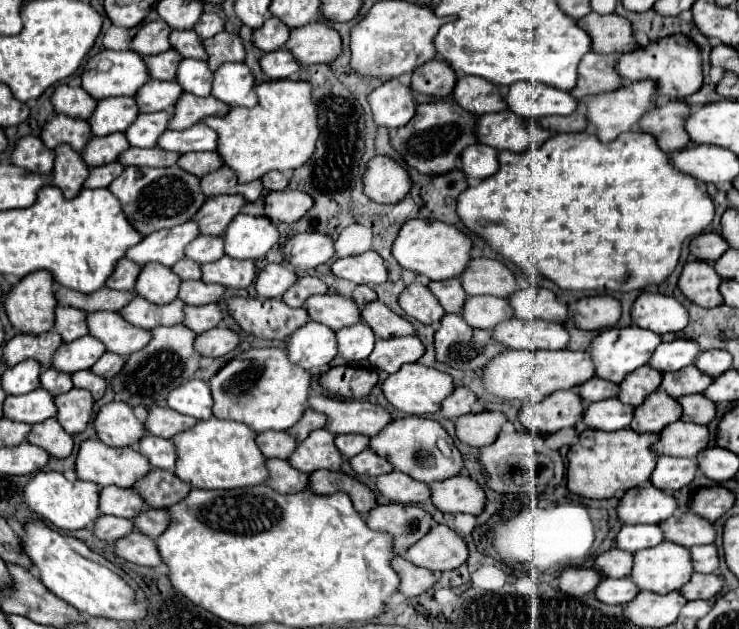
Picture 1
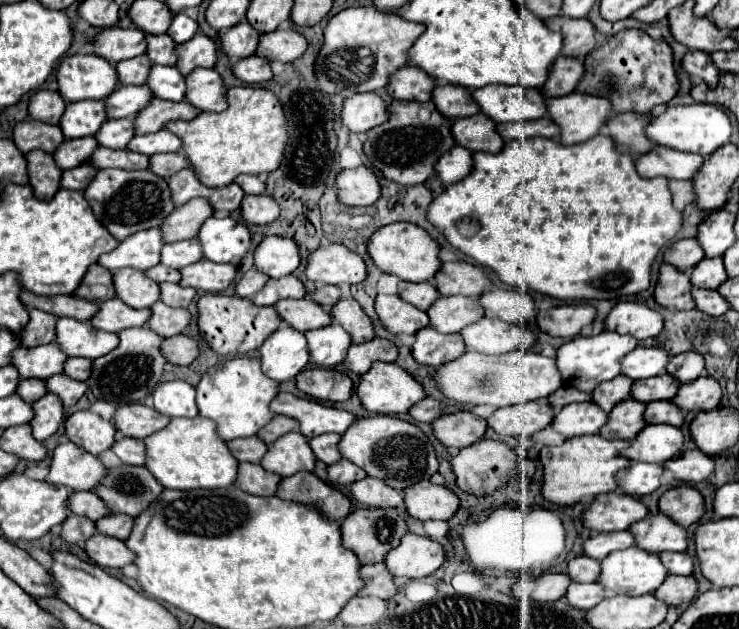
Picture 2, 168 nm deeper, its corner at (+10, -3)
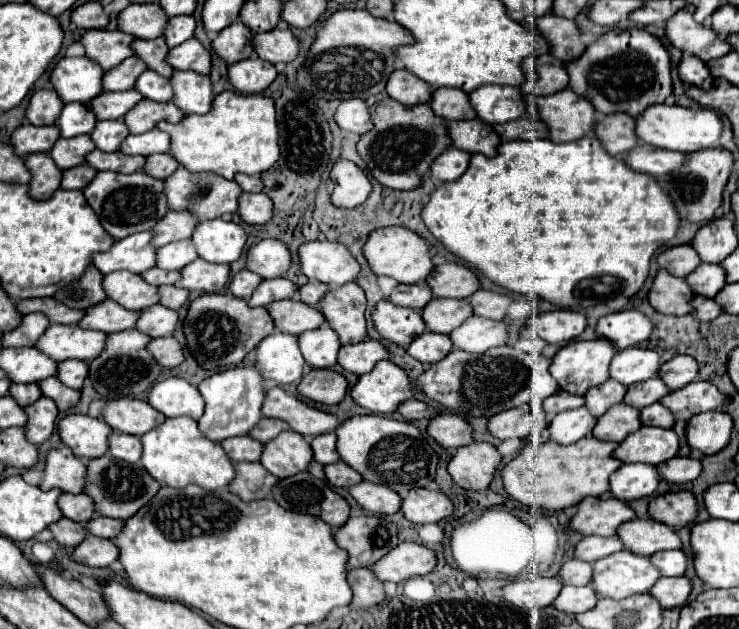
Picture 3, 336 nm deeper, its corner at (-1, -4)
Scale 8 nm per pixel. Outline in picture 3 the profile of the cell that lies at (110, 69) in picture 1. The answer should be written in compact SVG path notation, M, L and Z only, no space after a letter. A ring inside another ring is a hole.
M64 57L52 69L52 85L66 103L88 103L102 93L104 69L88 57Z

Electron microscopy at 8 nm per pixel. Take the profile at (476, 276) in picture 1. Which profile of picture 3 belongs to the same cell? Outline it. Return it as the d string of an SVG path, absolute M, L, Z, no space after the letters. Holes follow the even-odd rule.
M444 263L438 265L426 283L432 287L434 297L456 297L466 299L480 289L476 273L462 263Z

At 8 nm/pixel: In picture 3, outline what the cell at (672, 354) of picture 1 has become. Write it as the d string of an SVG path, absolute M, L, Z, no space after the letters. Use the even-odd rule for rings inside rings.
M628 347L622 349L610 365L610 373L616 381L624 385L640 383L652 377L660 375L660 355L652 349L638 349L638 347Z

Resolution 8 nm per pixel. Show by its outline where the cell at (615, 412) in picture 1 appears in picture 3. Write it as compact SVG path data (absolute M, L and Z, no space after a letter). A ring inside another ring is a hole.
M580 407L580 409L558 413L548 425L548 429L556 443L570 445L590 435L594 425L596 425L596 417L588 411L588 407Z

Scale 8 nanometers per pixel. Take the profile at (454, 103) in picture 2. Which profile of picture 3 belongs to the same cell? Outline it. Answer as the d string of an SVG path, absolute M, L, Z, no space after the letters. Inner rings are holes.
M436 89L432 93L432 109L438 117L456 121L456 119L474 119L476 111L468 101L468 93L460 89Z

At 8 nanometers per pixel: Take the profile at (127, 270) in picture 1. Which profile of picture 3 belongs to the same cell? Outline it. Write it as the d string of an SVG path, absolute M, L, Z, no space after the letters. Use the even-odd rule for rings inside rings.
M90 265L88 273L84 273L84 277L80 277L80 281L74 281L72 285L60 289L60 293L56 293L54 299L62 301L68 307L76 307L76 309L94 307L108 299L106 291L102 287L102 279L104 279L104 275L94 265Z

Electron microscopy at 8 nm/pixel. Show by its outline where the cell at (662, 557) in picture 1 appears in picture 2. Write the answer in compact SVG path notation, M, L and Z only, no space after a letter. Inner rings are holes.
M633 546L605 556L605 560L601 560L601 576L597 582L613 594L641 596L653 594L667 574L669 572L657 554Z

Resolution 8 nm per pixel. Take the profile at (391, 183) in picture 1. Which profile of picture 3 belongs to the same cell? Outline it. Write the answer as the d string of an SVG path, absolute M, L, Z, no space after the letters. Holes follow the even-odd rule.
M340 159L332 167L330 177L334 181L332 203L336 207L358 207L372 193L372 183L370 183L366 171L360 169L358 165L354 165L352 161Z

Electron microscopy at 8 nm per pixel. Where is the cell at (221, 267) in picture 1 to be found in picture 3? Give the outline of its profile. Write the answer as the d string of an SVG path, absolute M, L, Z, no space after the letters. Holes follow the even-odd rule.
M202 259L192 261L182 271L182 279L176 283L178 287L190 291L204 291L204 293L220 293L230 281L230 265L208 263Z

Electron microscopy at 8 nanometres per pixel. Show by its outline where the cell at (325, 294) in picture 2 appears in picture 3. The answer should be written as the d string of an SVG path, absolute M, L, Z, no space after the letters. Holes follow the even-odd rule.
M310 281L310 283L306 283L306 285L300 289L298 299L304 301L304 303L308 303L308 305L312 305L312 307L318 307L320 299L322 299L324 293L328 293L330 289L332 289L330 285L324 285L324 283L320 283L320 281Z

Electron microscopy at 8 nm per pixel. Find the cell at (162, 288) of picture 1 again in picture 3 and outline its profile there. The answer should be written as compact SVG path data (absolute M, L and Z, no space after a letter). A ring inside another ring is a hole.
M116 271L104 277L104 289L108 299L118 301L122 307L142 311L160 301L158 287L146 283L140 275L130 271Z

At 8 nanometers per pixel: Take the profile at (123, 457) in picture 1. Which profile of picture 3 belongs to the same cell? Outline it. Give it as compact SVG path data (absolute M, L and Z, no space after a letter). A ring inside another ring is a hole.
M66 445L50 449L40 489L58 487L66 493L82 493L84 485L86 485L86 463L80 457L76 457Z

